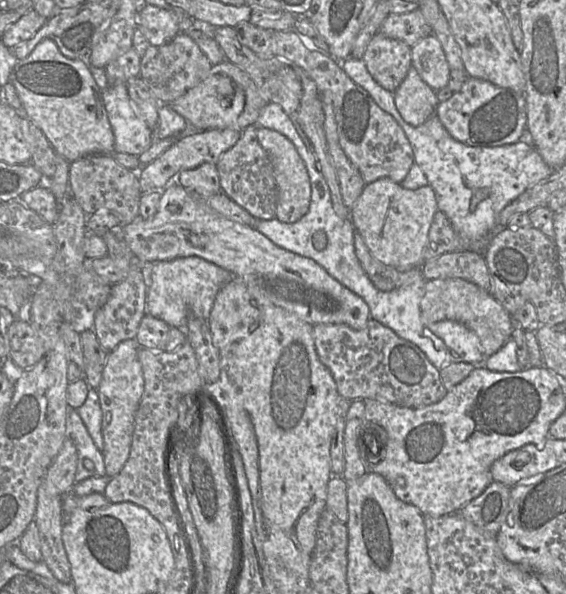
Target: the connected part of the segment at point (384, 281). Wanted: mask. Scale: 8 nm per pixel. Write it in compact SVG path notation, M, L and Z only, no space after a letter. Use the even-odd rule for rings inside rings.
M360 234L354 237L354 247L360 264L378 290L392 291L409 285L422 276L422 266L399 270L377 261L371 255Z

